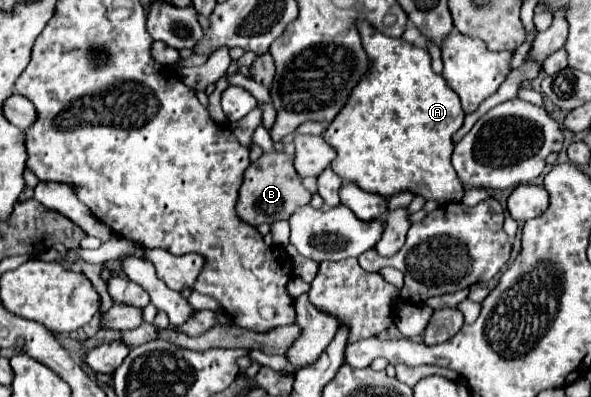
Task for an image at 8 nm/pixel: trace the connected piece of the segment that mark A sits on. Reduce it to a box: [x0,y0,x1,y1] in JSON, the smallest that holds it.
[322,23,464,205]

